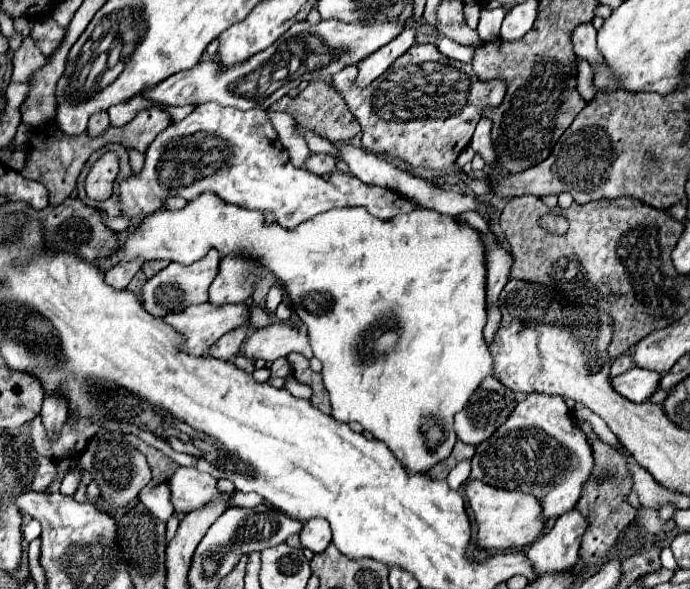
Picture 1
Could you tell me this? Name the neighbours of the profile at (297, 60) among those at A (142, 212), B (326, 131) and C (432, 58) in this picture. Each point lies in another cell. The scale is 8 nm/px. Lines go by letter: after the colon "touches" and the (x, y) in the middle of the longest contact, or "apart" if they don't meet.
A: touches (229, 106)
B: touches (320, 80)
C: touches (341, 69)

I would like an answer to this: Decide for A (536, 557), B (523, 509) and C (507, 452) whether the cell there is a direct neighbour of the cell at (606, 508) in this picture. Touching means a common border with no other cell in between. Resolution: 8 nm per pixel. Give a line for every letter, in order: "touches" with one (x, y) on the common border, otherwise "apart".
A: touches (584, 532)
B: apart
C: touches (590, 472)

